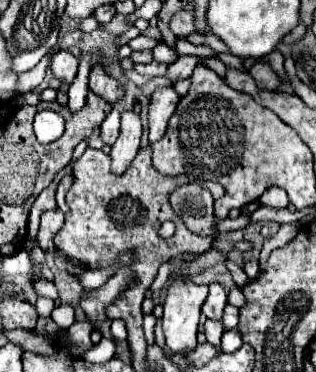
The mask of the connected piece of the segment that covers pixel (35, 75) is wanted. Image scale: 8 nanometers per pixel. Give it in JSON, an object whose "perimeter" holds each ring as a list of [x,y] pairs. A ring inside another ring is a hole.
{"perimeter":[[[46,56],[46,58],[42,58],[38,66],[34,66],[34,68],[32,68],[32,70],[28,70],[28,72],[24,72],[24,74],[20,76],[20,84],[18,84],[16,96],[22,96],[22,94],[30,92],[32,88],[36,88],[36,86],[42,82],[42,78],[44,78],[46,66],[48,66],[48,56]]]}

